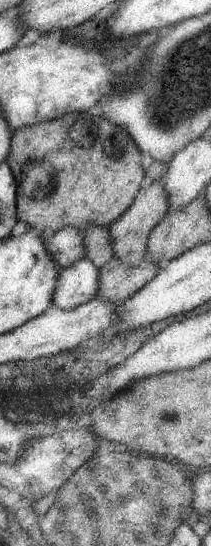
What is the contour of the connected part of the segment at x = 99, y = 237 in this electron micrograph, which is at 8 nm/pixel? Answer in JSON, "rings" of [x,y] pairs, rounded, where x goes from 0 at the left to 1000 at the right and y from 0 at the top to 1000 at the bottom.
{"rings":[[[422,412],[398,421],[393,445],[403,447],[398,473],[427,476],[464,495],[536,471],[521,451],[512,412]]]}

